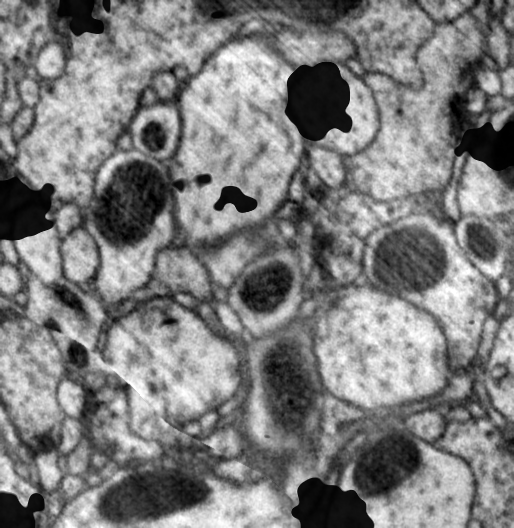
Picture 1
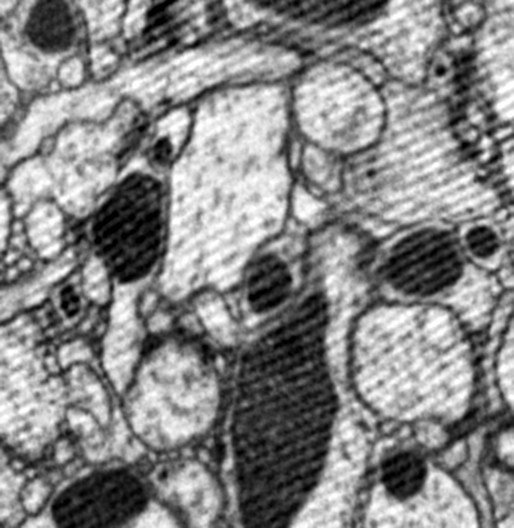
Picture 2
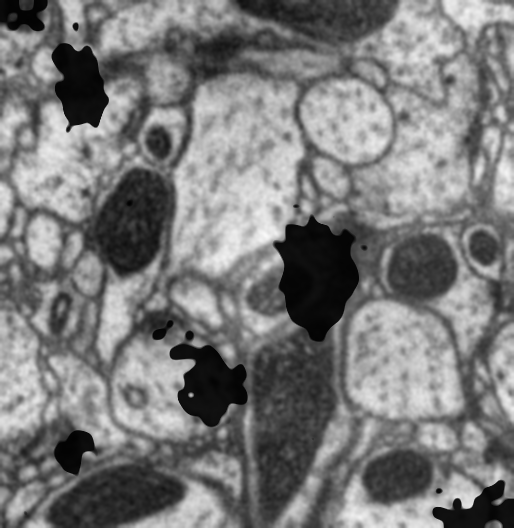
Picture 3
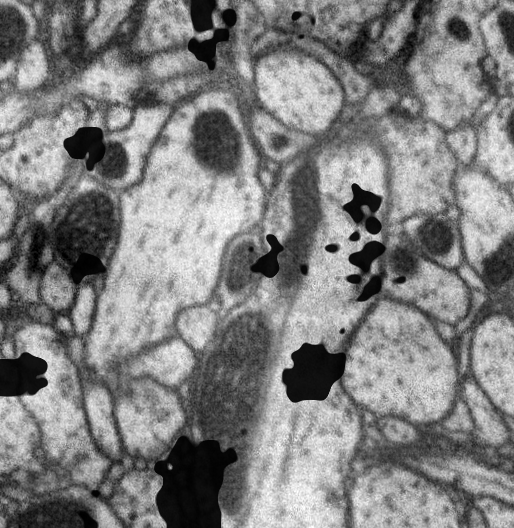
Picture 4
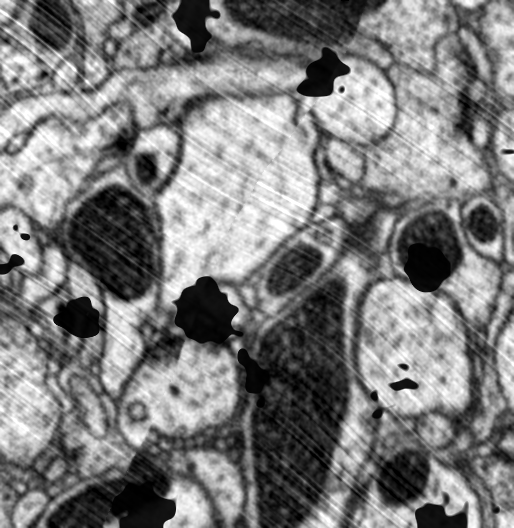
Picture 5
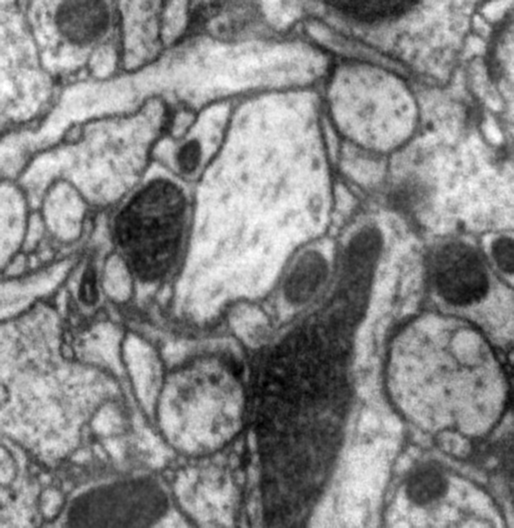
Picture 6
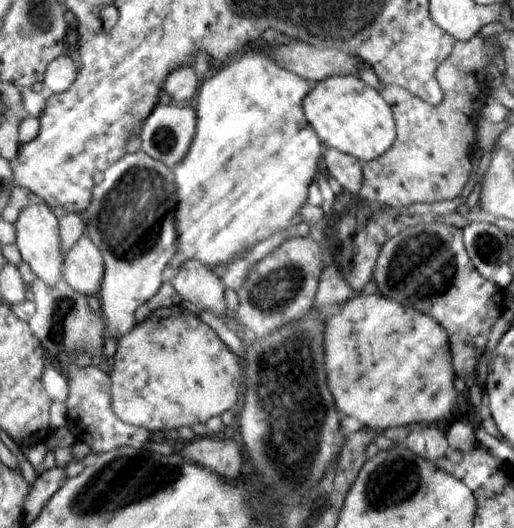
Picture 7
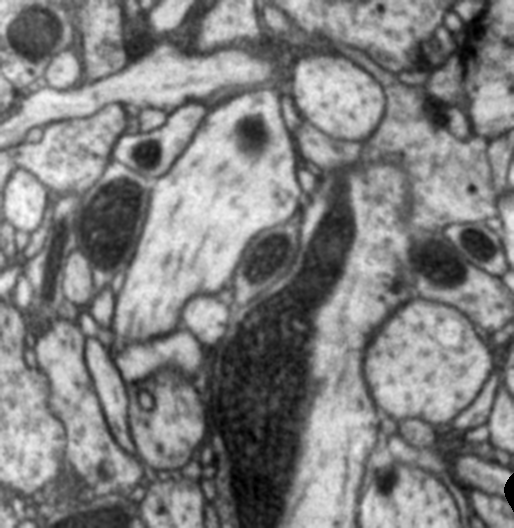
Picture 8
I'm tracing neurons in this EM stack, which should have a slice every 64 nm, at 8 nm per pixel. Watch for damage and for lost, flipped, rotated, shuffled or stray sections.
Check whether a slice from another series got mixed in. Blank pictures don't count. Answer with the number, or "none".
none

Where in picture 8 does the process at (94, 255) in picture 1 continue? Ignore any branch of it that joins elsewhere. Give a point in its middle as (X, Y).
(79, 285)

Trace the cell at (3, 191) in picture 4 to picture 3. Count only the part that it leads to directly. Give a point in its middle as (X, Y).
(44, 241)

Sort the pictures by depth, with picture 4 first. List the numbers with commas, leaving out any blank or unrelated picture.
4, 8, 6, 2, 5, 3, 7, 1

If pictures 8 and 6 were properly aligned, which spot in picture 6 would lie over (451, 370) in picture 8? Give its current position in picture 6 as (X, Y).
(473, 385)

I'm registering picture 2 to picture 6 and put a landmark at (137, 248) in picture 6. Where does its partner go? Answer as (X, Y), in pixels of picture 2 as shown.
(115, 250)

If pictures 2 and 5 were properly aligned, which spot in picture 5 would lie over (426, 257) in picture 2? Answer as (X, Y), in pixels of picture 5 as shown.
(431, 238)

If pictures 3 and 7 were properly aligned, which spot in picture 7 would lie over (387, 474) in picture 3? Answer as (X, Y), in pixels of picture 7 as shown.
(385, 484)

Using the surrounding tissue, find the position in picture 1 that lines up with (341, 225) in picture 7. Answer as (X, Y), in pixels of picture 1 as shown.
(325, 221)

